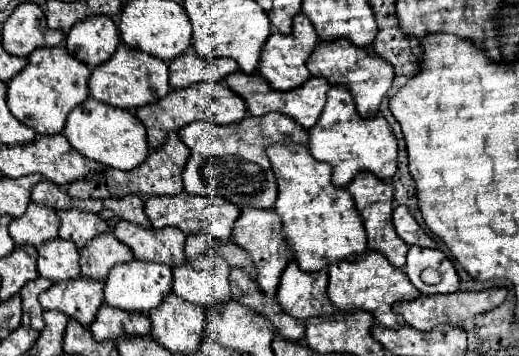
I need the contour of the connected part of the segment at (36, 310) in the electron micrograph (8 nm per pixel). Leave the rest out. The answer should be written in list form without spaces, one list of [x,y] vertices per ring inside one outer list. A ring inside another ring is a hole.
[[[36,278],[32,282],[28,282],[22,290],[22,326],[32,326],[36,330],[44,328],[44,320],[42,320],[42,306],[38,302],[38,294],[48,290],[52,286],[50,280],[46,278]]]

